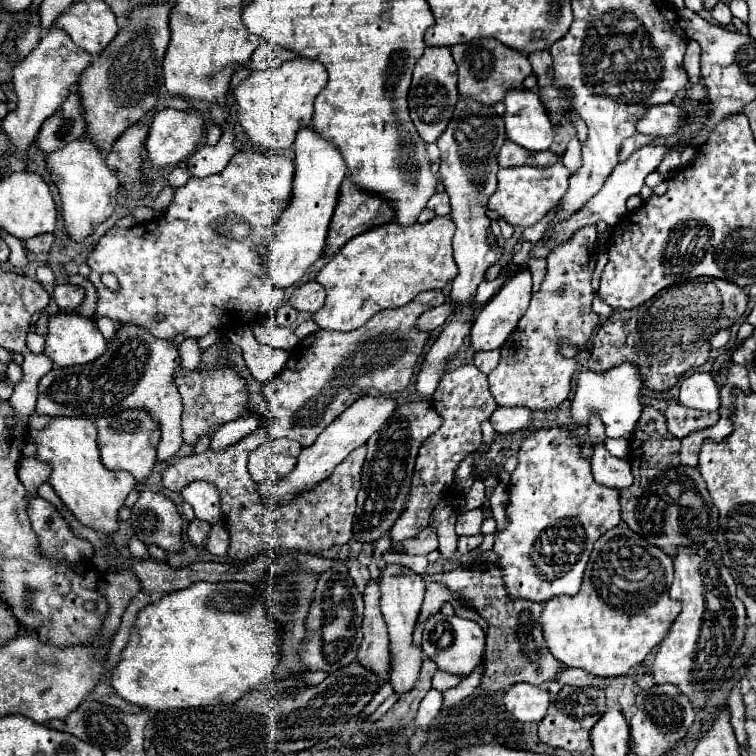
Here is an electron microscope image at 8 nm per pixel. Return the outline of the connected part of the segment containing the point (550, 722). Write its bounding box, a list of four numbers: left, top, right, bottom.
[538,686,606,752]

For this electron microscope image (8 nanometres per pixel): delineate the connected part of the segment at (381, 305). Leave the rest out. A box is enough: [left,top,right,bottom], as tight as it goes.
[314,216,458,332]

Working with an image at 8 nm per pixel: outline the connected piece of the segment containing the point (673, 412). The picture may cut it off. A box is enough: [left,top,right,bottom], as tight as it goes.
[664,400,720,438]

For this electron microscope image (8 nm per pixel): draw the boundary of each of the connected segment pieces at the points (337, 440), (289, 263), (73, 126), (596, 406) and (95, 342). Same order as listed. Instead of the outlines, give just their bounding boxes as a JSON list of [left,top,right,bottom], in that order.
[[260,396,396,504],[262,126,348,290],[36,92,86,154],[570,362,644,438],[44,310,106,366]]

